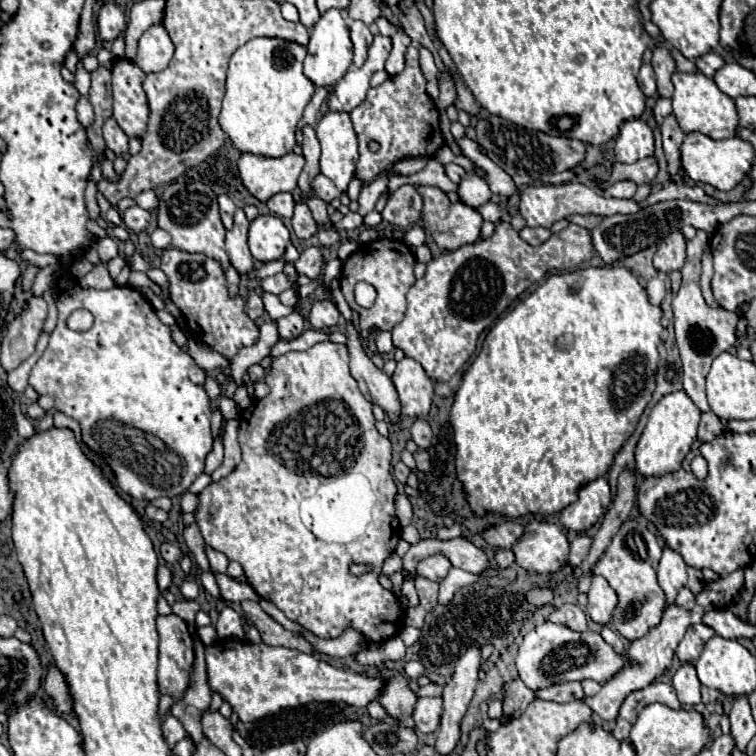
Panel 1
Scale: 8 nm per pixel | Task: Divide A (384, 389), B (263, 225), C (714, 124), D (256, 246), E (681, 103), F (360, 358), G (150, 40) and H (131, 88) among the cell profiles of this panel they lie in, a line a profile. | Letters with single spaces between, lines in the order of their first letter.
A F
B D
C E
G
H

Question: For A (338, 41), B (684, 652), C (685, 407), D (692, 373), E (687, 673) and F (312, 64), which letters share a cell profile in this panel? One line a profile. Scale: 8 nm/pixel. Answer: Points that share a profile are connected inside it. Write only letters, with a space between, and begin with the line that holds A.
A F
B
C
D
E

